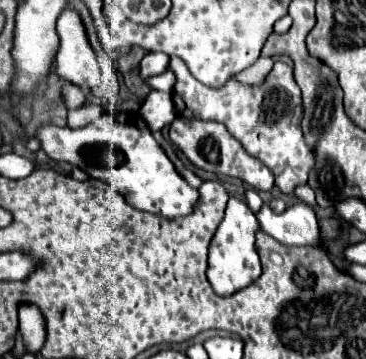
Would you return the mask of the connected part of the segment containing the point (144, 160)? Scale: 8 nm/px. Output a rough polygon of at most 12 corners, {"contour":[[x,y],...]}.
{"contour":[[139,113],[37,131],[139,211],[193,213],[177,173]]}

